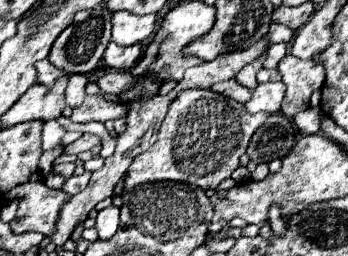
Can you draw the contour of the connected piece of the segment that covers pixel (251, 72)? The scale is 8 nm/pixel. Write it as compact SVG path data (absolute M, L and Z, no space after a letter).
M264 55L258 57L256 61L248 63L244 69L240 69L238 75L236 75L234 79L236 79L240 85L248 87L248 89L256 89L256 85L258 85L258 81L256 81L256 73L262 69L262 63L264 63Z

